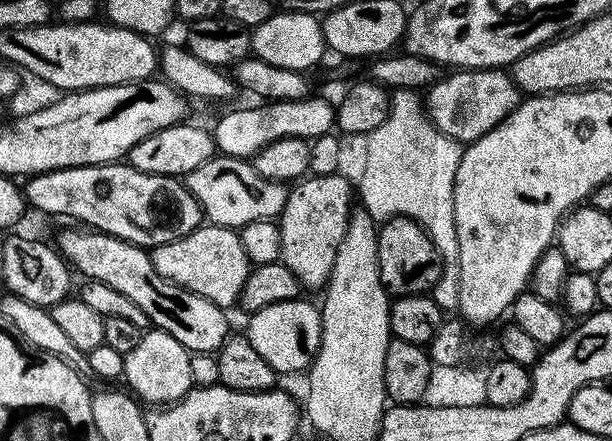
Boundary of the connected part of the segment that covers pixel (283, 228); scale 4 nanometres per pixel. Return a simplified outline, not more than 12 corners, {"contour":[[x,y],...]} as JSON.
{"contour":[[352,180],[288,190],[279,259],[326,288],[353,210]]}

